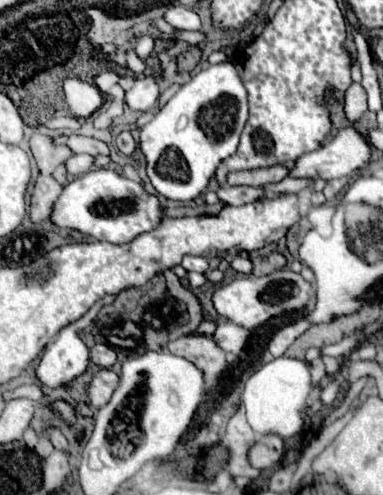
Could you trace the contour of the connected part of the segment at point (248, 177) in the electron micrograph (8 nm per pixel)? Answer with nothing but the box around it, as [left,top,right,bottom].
[227,165,287,187]

